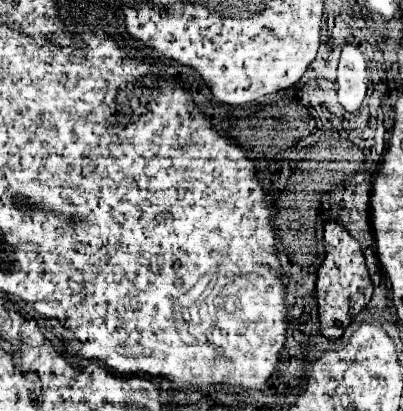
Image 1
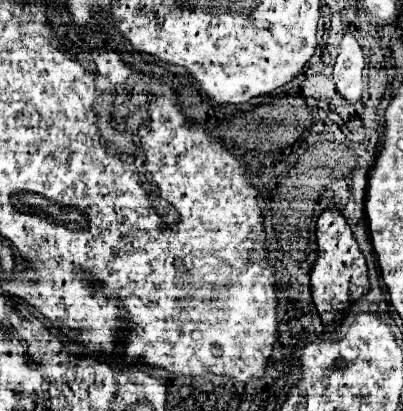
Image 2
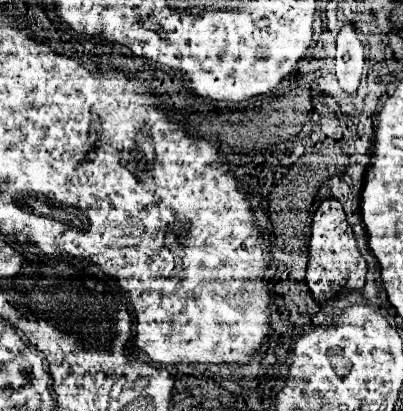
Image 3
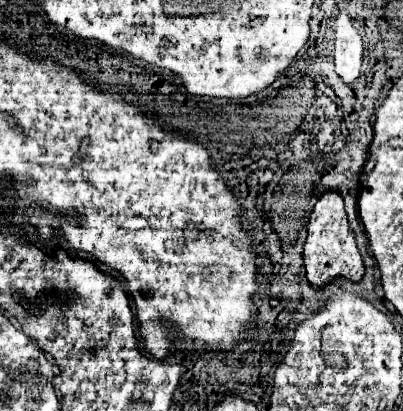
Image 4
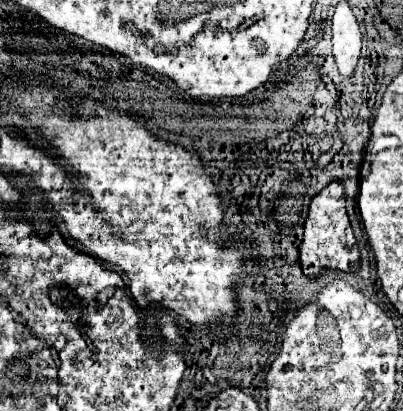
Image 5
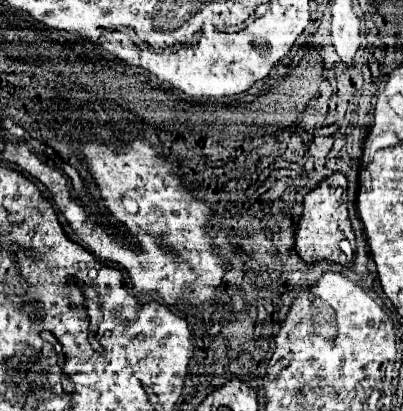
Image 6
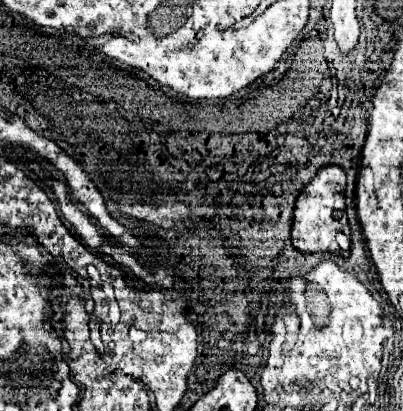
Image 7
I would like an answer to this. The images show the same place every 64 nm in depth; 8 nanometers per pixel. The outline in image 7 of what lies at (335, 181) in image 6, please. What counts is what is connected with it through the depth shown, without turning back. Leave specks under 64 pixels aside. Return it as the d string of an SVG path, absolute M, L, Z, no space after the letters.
M324 166L316 176L304 186L300 196L296 198L294 206L294 220L292 220L292 244L302 252L332 252L332 254L348 254L344 252L338 242L336 234L344 232L350 236L350 226L346 218L346 204L344 204L344 188L346 188L346 172L340 166Z

